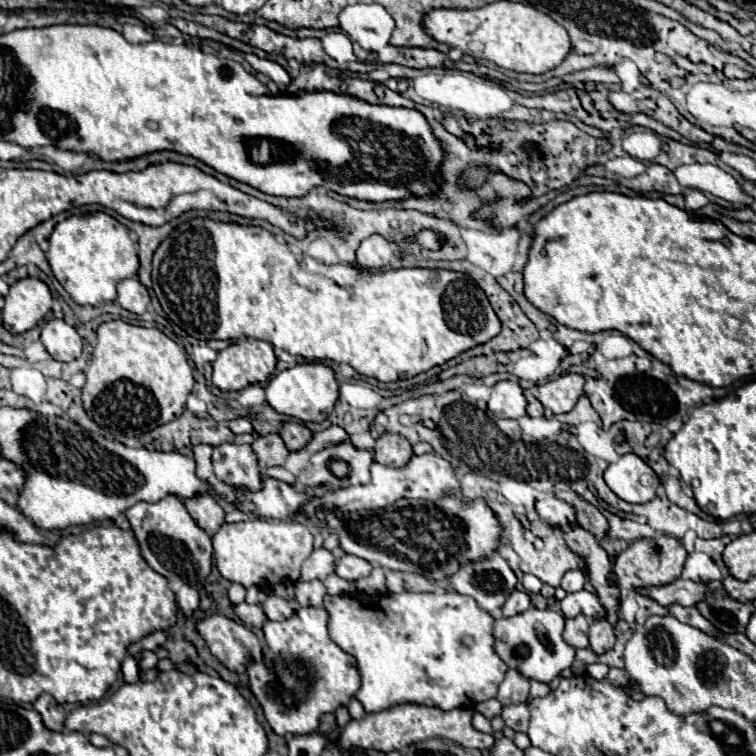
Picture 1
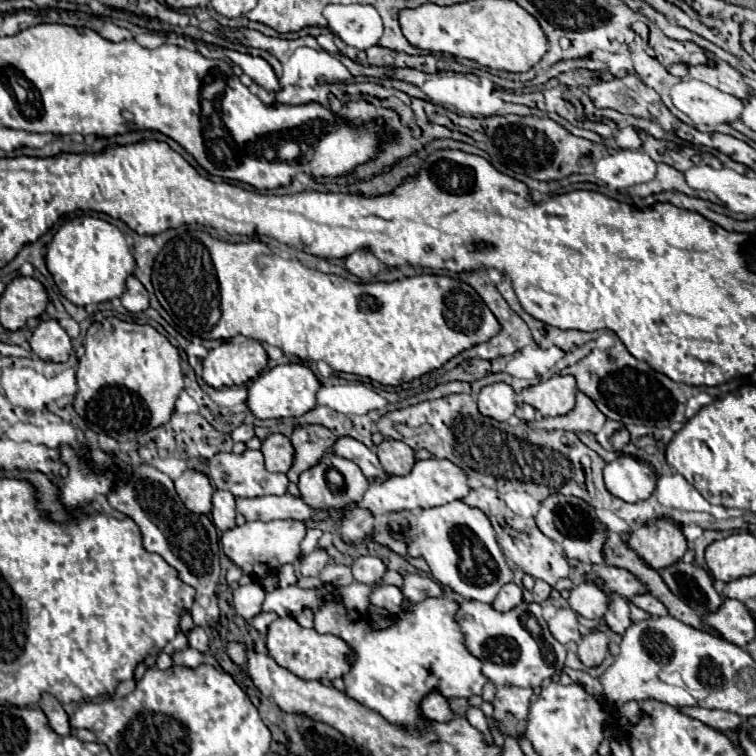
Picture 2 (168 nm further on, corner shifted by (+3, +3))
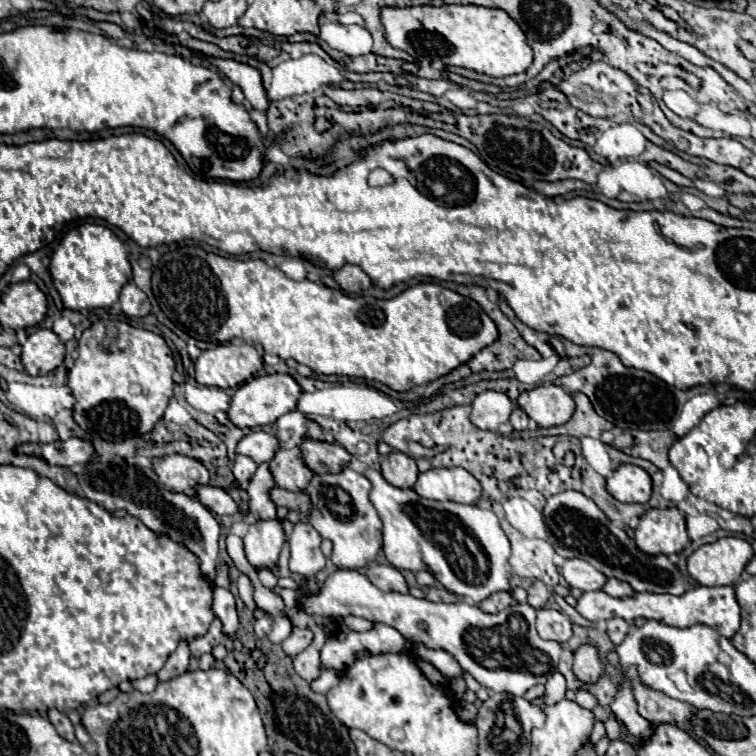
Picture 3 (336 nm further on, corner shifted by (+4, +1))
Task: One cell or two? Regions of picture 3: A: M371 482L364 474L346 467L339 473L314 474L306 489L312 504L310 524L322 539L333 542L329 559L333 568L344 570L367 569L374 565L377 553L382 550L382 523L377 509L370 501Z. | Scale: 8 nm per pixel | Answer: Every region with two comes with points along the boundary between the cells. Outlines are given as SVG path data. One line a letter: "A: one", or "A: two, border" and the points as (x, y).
A: one

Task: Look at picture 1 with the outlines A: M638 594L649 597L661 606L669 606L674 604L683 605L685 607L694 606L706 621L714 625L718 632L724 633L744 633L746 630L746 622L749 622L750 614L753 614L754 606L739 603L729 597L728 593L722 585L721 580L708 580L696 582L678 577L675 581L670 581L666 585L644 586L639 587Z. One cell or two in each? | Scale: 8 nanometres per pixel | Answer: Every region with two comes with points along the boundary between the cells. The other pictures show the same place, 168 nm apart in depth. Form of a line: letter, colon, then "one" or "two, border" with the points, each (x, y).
A: two, border (701, 583), (705, 585), (705, 593), (694, 606)

